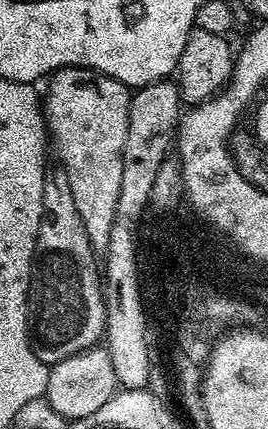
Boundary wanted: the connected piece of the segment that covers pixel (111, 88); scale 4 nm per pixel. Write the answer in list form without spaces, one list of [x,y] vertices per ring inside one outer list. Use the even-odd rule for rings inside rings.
[[[61,67],[50,76],[49,82],[47,99],[45,95],[41,103],[49,143],[52,148],[55,146],[58,166],[63,167],[69,177],[73,203],[86,227],[91,247],[103,253],[108,247],[112,222],[118,214],[131,95],[121,81],[91,67]]]

